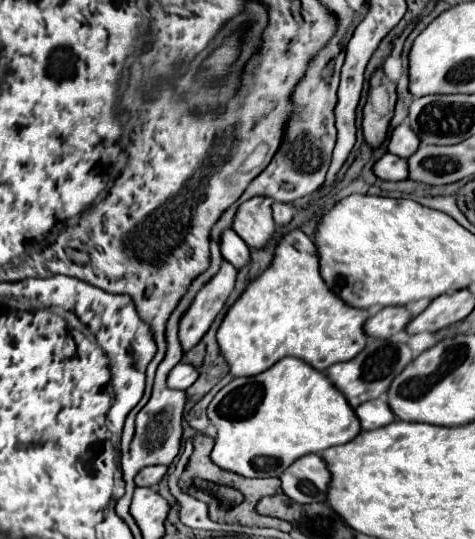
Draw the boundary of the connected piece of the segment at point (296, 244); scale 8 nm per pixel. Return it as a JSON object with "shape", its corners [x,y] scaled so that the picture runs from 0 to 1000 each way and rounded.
{"shape":[[[623,423],[598,434],[598,442],[581,456],[573,490],[539,519],[531,519],[509,542],[509,549],[480,571],[455,627],[488,698],[539,698],[564,686],[598,660],[632,664],[665,686],[682,690],[699,675],[741,668],[745,660],[754,660],[754,653],[762,653],[775,631],[766,616],[771,590],[771,575],[728,568],[703,542],[691,538],[669,505],[669,471],[661,449],[636,427]]]}

